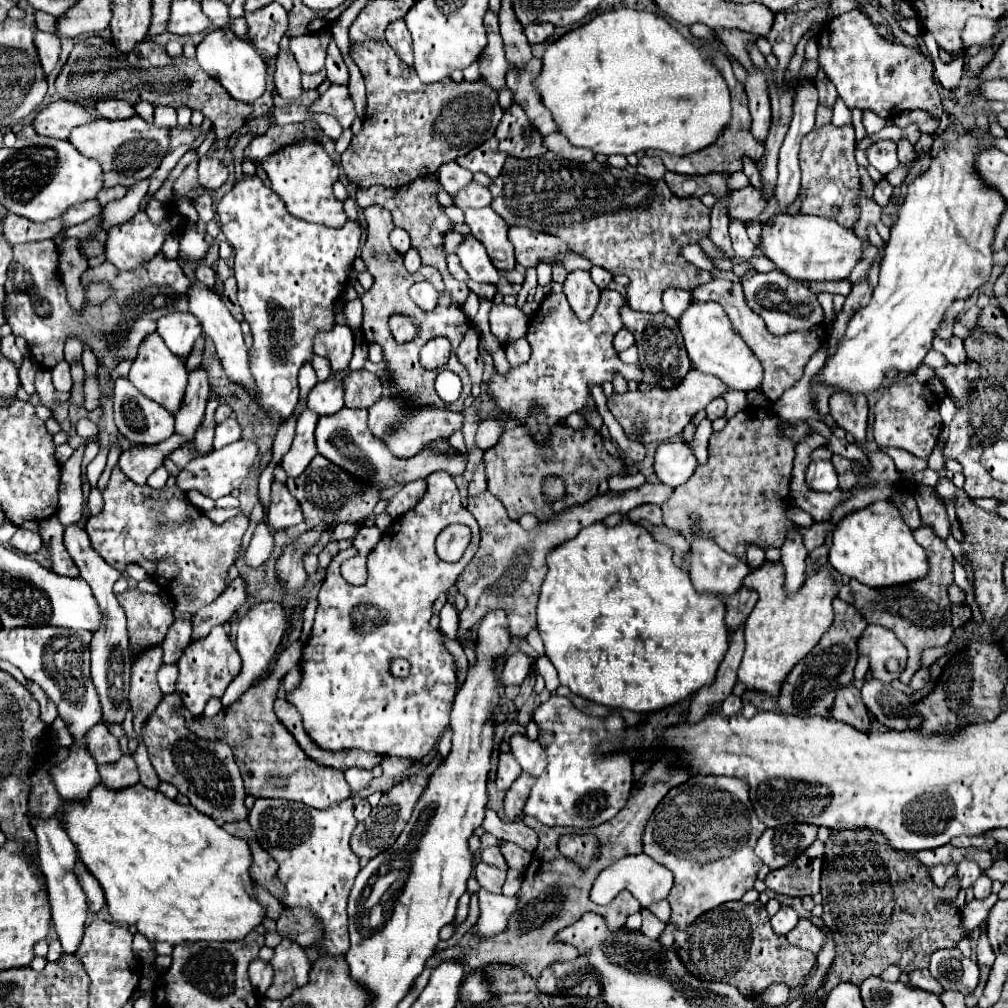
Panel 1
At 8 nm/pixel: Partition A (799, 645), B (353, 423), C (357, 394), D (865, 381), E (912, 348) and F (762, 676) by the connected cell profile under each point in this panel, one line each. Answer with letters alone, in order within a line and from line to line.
A F
B
C
D E

